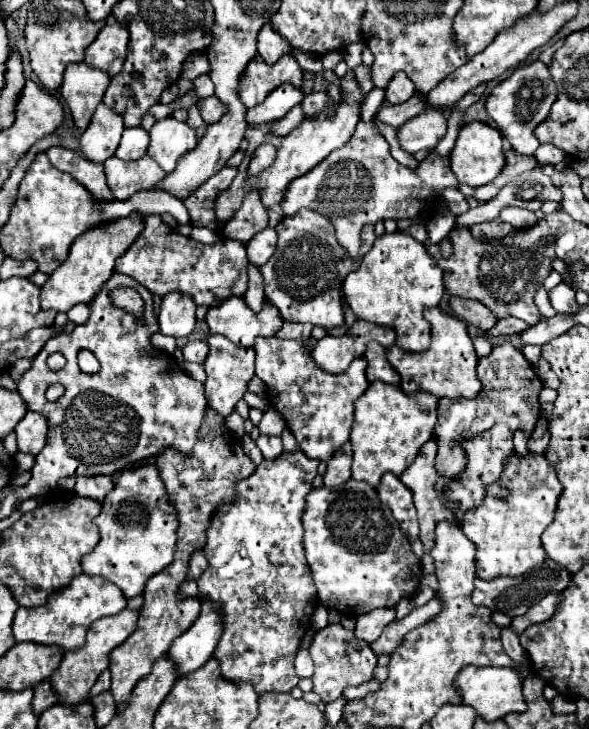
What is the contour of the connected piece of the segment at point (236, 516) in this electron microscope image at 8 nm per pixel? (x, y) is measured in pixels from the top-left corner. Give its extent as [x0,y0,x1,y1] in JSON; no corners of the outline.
[178,449,318,695]

